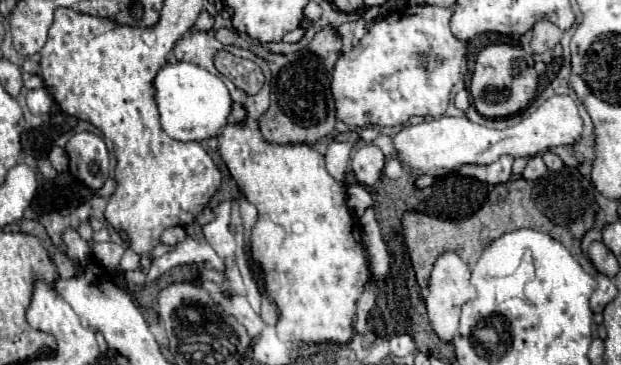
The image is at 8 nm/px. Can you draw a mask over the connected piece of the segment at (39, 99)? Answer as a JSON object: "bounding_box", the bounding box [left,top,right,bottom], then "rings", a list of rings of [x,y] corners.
{"bounding_box":[27,88,51,108],"rings":[[[45,88],[29,90],[29,94],[27,94],[27,106],[29,108],[49,108],[51,106],[51,96],[47,94]]]}

